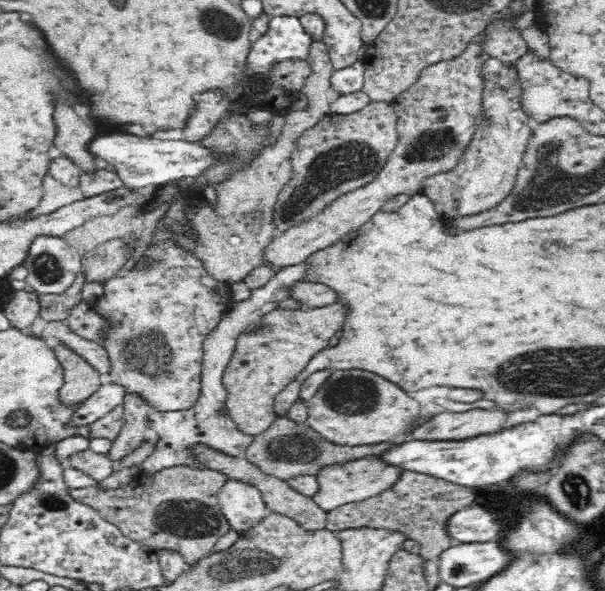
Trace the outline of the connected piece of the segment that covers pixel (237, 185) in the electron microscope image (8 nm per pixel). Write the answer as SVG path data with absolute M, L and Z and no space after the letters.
M322 41L312 43L309 58L312 73L305 81L302 91L309 97L310 105L304 111L290 111L284 116L284 124L275 142L265 146L250 162L247 170L233 175L217 186L217 204L211 206L206 201L187 212L192 228L199 237L196 252L202 258L209 274L217 280L234 283L242 281L248 272L259 266L264 258L264 250L271 244L274 236L273 212L279 193L292 178L292 152L298 138L325 115L329 115L330 104L335 92L327 78L336 70Z

